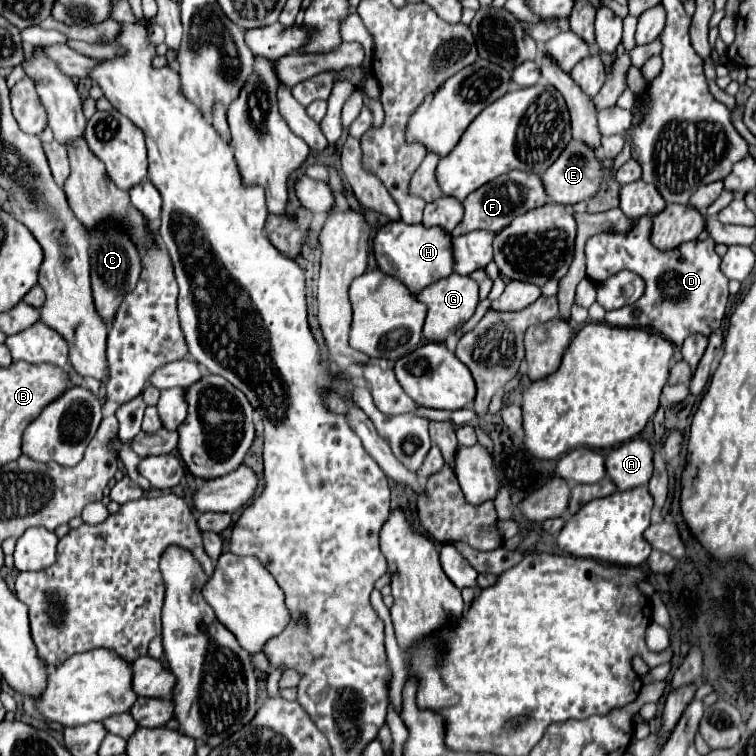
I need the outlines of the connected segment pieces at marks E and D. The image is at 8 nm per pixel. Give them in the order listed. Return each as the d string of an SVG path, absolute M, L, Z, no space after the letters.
M572 140L566 146L566 152L562 152L562 156L540 178L542 178L544 190L552 202L572 206L580 200L588 200L596 194L602 174L604 174L604 166L602 166L602 162L598 162L596 154L590 152L584 144L578 144L578 140Z
M650 216L632 220L632 224L634 226L628 234L602 232L598 236L592 236L586 244L586 274L590 280L594 280L595 283L604 282L620 270L630 270L630 272L636 272L638 276L642 276L642 280L646 282L646 292L642 294L642 298L638 302L634 302L632 306L624 306L620 310L606 312L606 322L610 326L620 326L620 328L648 328L652 332L658 332L666 340L670 340L676 348L682 348L682 342L688 336L694 336L694 334L710 336L714 330L718 330L722 324L722 318L726 314L728 280L720 272L720 256L714 252L714 246L716 246L714 240L710 240L710 238L706 238L702 242L694 240L694 242L680 244L676 250L660 252L650 244L650 228L652 228Z

